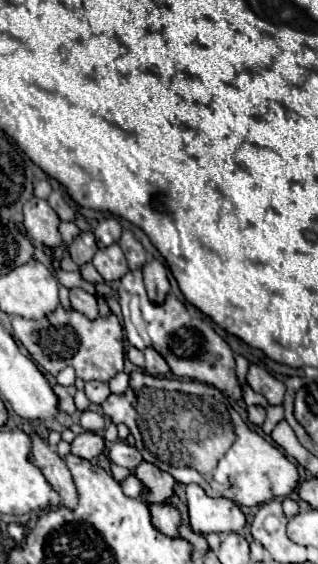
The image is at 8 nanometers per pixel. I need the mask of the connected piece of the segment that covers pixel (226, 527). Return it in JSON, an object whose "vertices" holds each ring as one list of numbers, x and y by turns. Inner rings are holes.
{"vertices":[[197,484,187,486,187,506,191,528,199,534,241,532,247,524,241,508,227,498,211,498]]}

